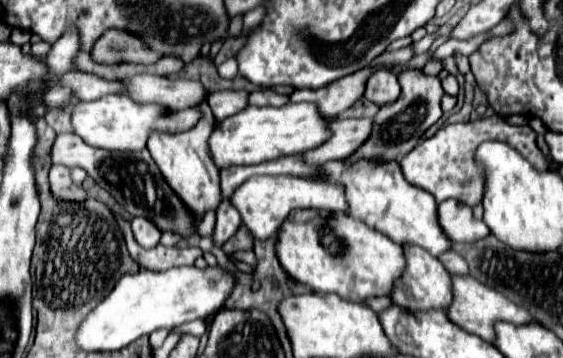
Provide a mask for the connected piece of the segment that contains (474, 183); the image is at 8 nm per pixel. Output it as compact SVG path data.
M501 115L483 117L483 119L477 119L471 123L447 125L443 129L439 129L431 139L421 141L411 153L407 153L407 157L403 157L399 161L399 165L403 169L405 179L411 185L429 191L437 199L437 203L453 197L453 199L463 201L467 205L475 205L483 197L483 175L473 161L473 151L479 147L479 143L489 141L489 139L511 143L537 169L547 169L543 153L535 145L535 131L529 125L523 125L523 127L509 125L507 119Z

